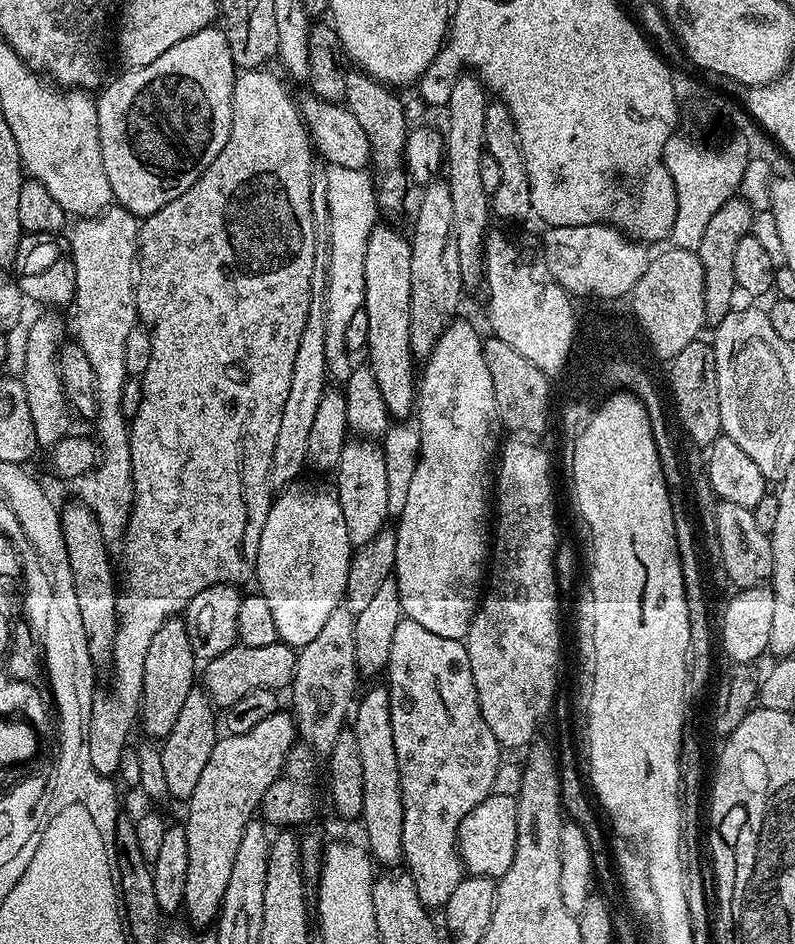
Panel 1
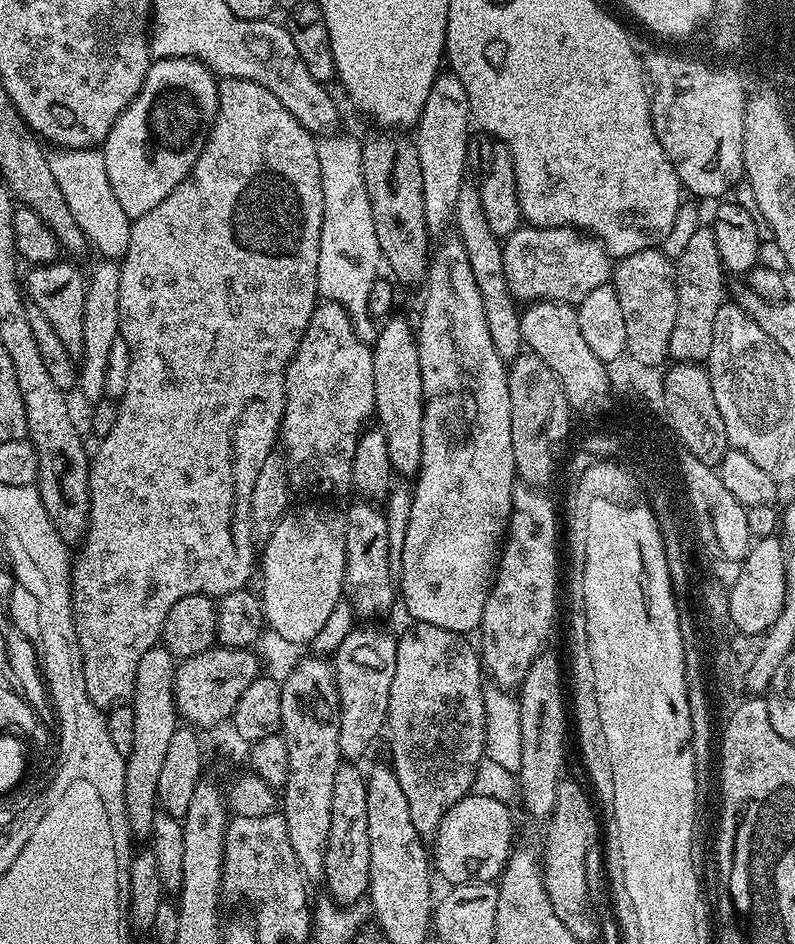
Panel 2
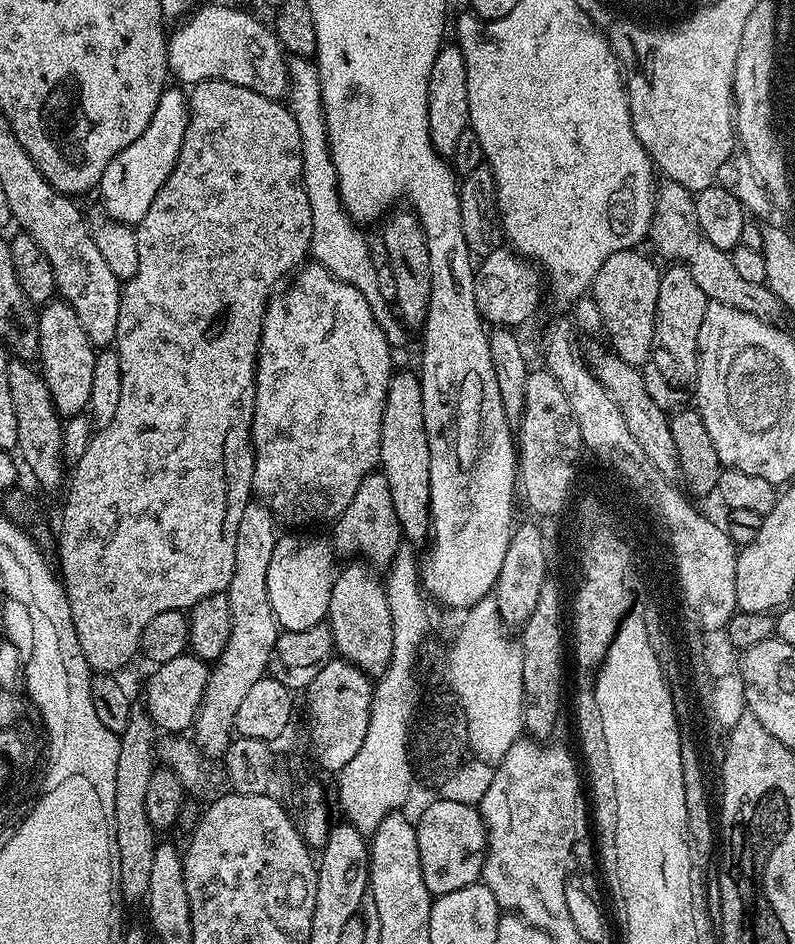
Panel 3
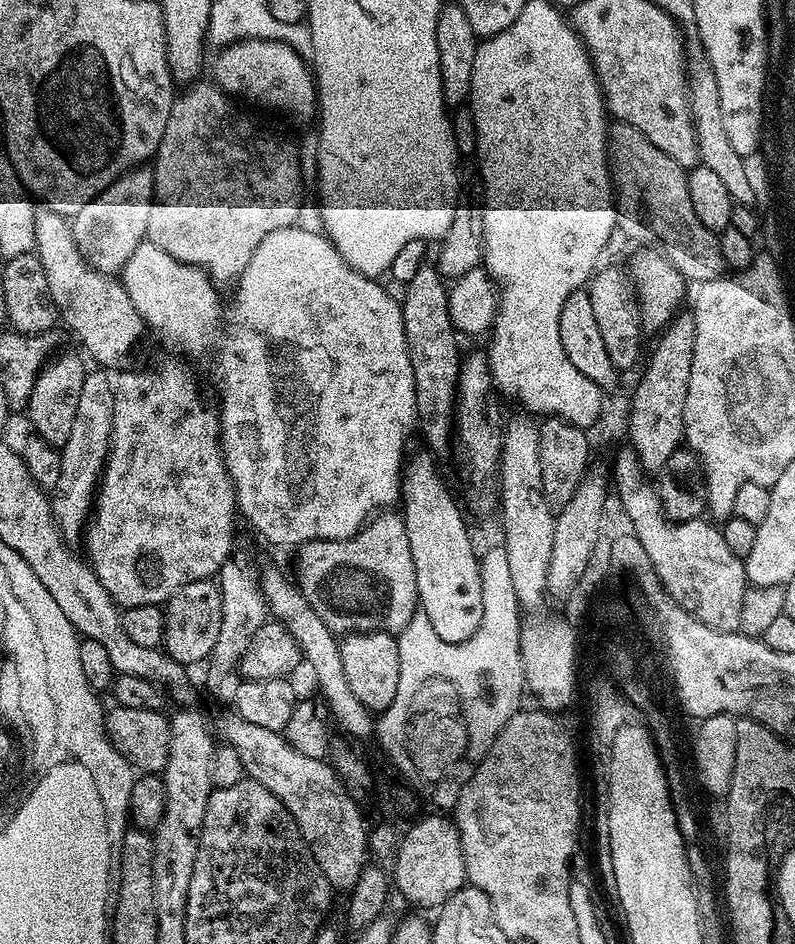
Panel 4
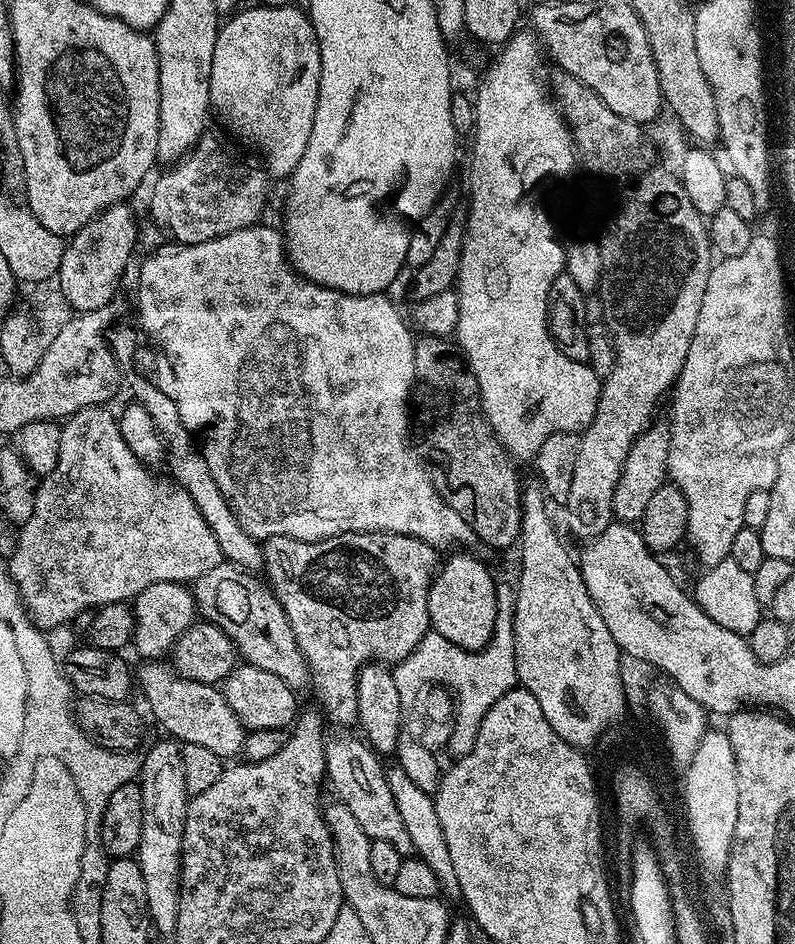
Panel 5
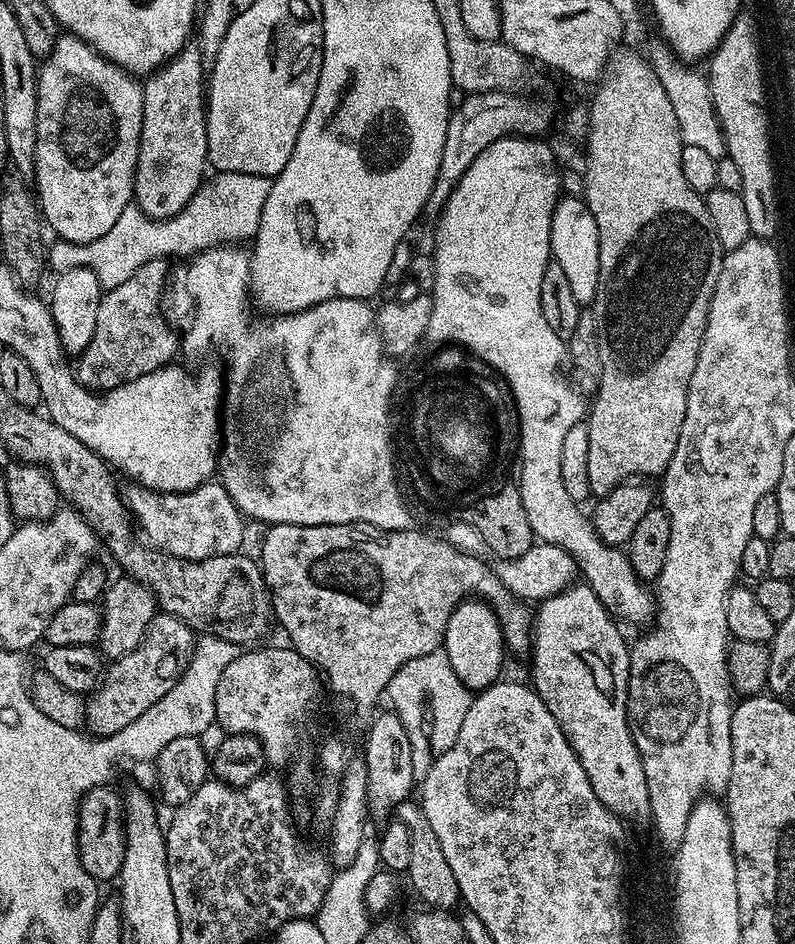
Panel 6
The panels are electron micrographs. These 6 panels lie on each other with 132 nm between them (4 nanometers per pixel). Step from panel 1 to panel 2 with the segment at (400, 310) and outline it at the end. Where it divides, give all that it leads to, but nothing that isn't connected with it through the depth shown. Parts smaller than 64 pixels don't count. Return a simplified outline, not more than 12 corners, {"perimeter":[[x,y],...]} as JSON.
{"perimeter":[[413,325],[379,326],[375,419],[392,471],[422,462],[424,391]]}

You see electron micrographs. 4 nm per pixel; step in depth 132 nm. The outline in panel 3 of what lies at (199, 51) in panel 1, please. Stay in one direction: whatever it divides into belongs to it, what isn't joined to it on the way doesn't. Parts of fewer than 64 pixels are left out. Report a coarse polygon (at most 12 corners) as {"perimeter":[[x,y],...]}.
{"perimeter":[[169,87],[150,126],[106,166],[107,219],[135,226],[178,162],[188,98]]}

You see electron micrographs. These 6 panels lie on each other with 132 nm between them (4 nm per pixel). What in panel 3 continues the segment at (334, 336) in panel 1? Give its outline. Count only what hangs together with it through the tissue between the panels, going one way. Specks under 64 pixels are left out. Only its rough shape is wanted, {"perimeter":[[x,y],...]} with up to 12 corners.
{"perimeter":[[288,60],[302,138],[311,259],[364,295],[388,343],[405,325],[378,290],[361,225],[340,200],[320,69]]}

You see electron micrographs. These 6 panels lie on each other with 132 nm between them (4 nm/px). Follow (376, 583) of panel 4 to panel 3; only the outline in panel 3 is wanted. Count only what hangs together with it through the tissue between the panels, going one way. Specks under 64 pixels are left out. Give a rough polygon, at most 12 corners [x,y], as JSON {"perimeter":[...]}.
{"perimeter":[[362,480],[330,540],[377,569],[402,546],[390,482]]}

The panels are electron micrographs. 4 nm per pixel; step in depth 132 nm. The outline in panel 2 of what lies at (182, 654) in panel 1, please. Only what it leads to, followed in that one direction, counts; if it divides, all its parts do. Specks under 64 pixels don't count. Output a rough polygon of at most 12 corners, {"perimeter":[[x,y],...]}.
{"perimeter":[[177,657],[138,662],[134,746],[124,762],[128,831],[152,835],[158,777],[178,727]]}

